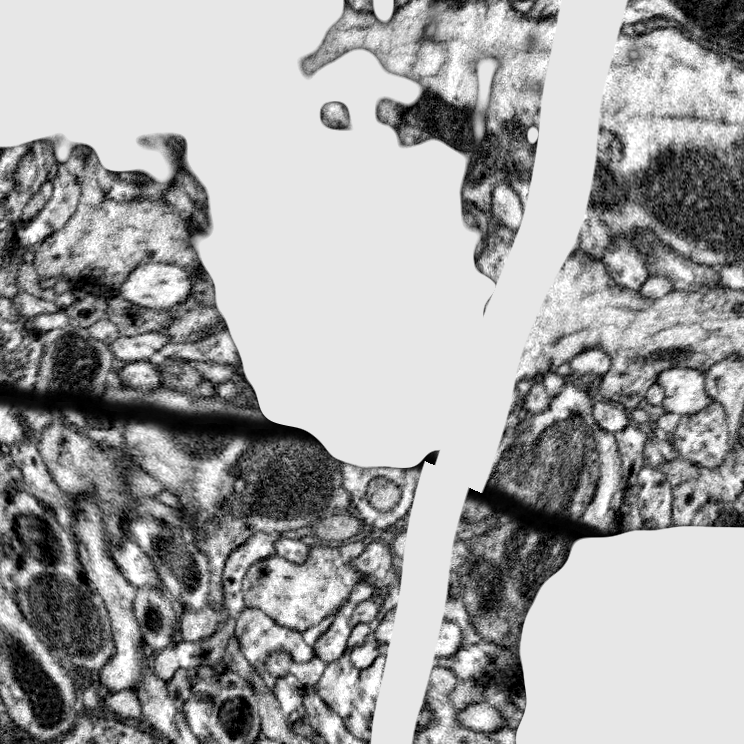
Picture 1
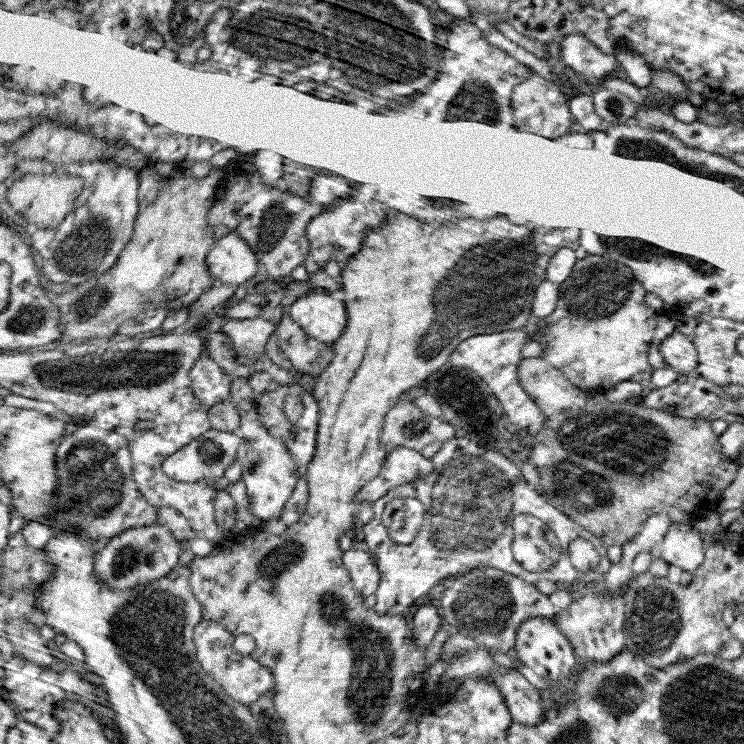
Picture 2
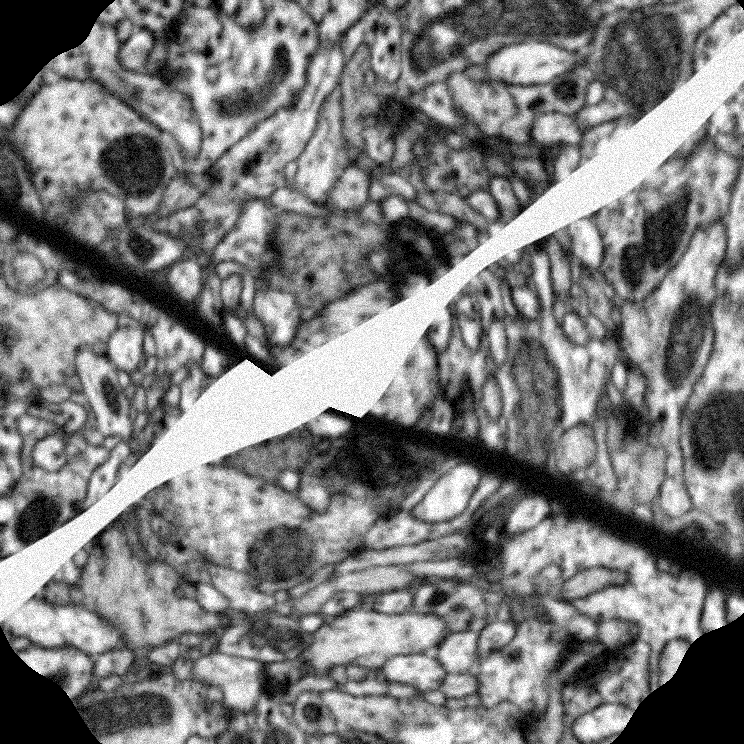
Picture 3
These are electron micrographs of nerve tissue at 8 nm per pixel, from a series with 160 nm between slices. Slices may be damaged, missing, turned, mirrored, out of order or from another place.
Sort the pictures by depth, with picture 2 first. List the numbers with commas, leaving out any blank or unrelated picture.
2, 1, 3

